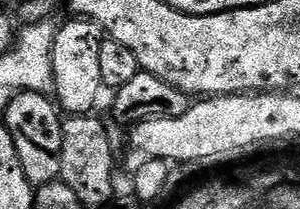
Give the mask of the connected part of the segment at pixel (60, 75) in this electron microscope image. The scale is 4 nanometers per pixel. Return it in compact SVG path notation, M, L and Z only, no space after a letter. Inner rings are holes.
M74 17L66 26L58 25L54 36L51 64L54 66L55 101L66 115L93 114L103 87L99 76L99 48L103 31L99 24L87 18Z

